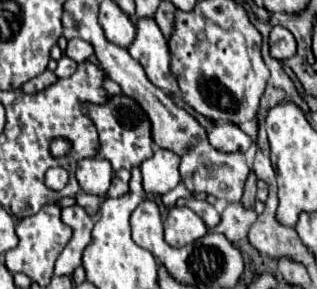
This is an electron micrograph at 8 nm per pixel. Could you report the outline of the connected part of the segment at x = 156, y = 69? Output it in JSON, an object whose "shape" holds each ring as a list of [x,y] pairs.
{"shape":[[[138,17],[136,39],[128,47],[128,53],[138,59],[152,83],[166,93],[176,93],[176,79],[168,71],[168,45],[166,39],[154,21],[154,17]]]}

